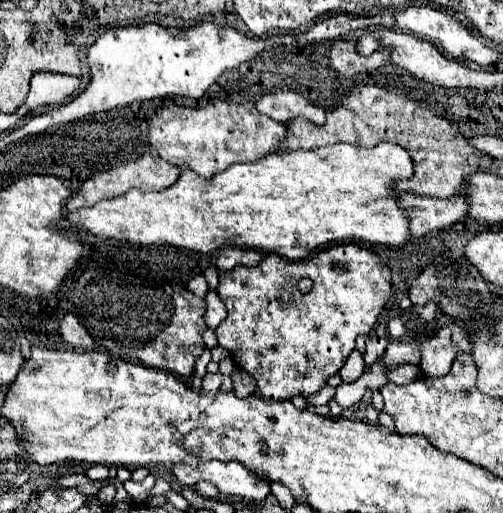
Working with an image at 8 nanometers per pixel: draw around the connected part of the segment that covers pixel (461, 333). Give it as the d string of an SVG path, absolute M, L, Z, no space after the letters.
M454 322L442 330L438 330L430 340L426 340L420 348L420 370L426 376L444 376L450 372L452 360L458 352L470 354L468 330L460 328L460 322Z

